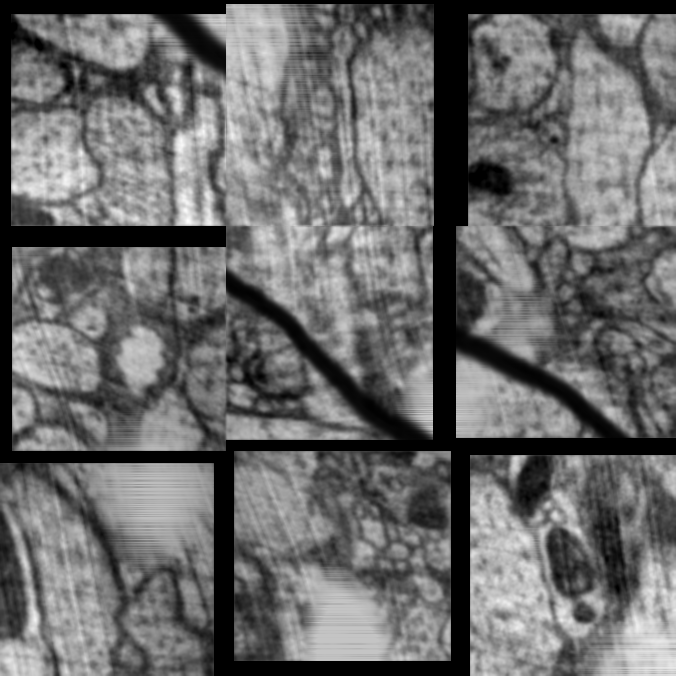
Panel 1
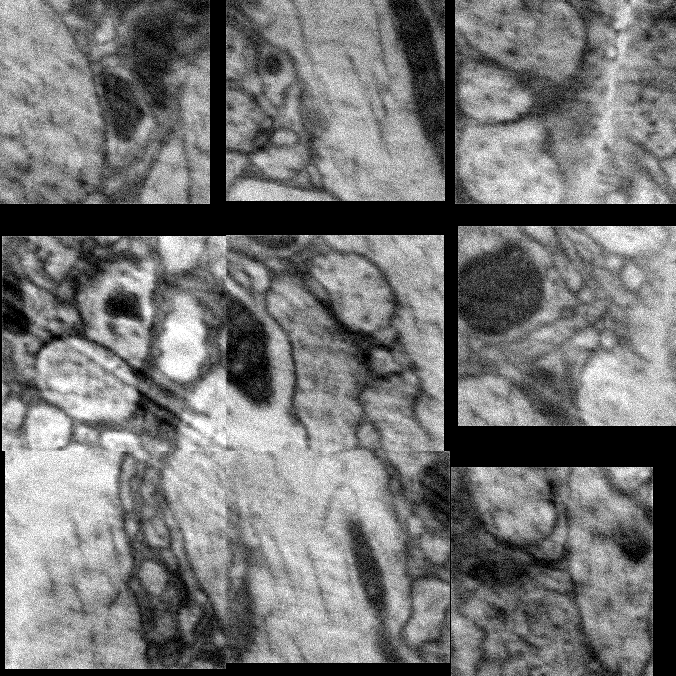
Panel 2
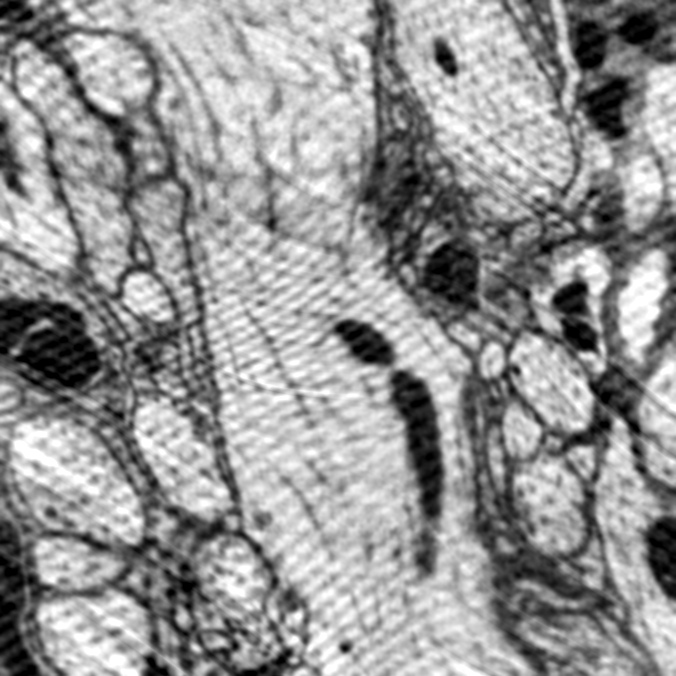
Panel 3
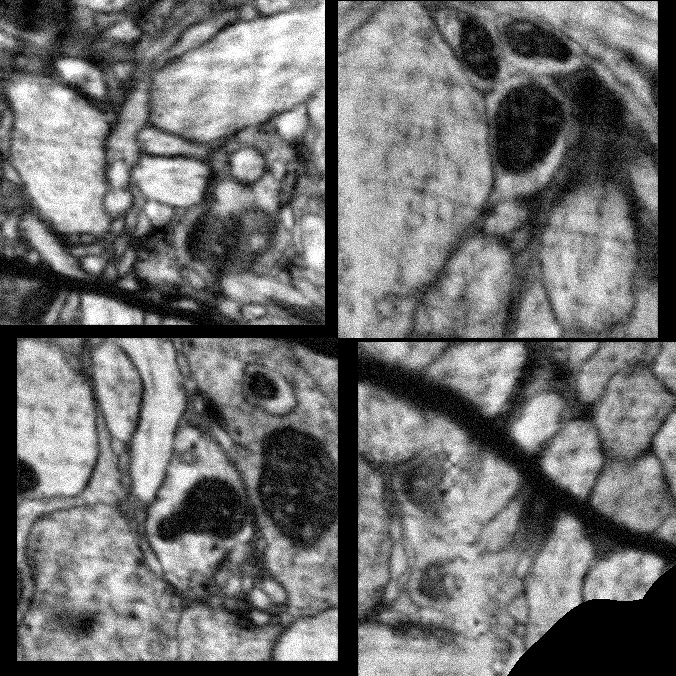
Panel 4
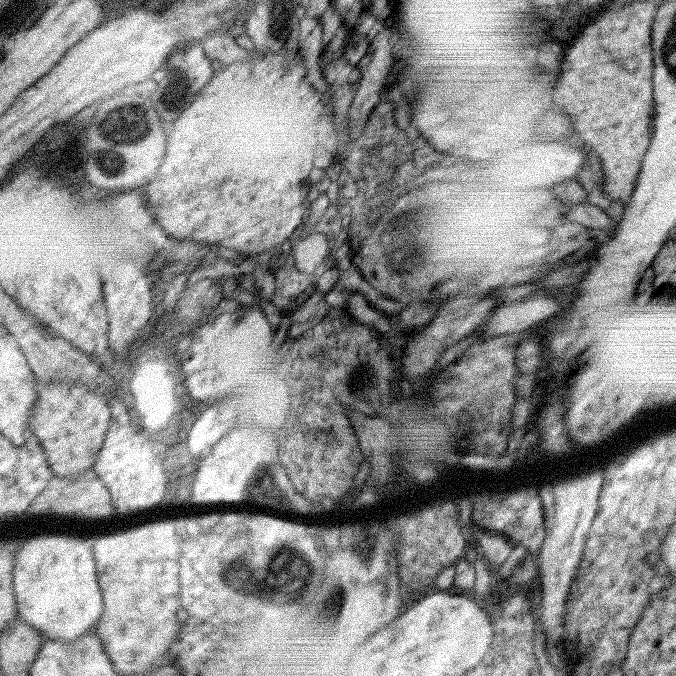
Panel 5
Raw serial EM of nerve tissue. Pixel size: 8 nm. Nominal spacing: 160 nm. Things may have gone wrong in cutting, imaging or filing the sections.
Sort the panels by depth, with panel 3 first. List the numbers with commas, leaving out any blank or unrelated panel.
3, 2, 1, 5, 4

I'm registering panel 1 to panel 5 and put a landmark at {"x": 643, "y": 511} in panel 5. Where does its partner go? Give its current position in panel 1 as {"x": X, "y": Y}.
{"x": 112, "y": 163}

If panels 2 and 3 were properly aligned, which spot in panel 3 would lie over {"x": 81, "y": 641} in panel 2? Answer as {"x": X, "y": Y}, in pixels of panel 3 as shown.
{"x": 298, "y": 267}

